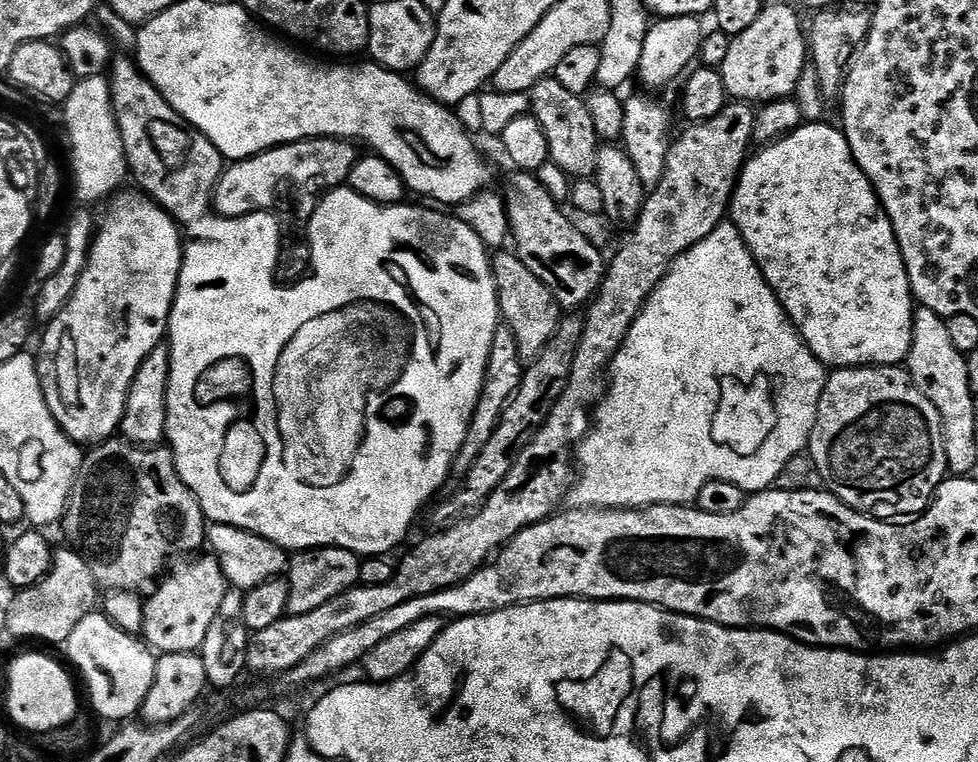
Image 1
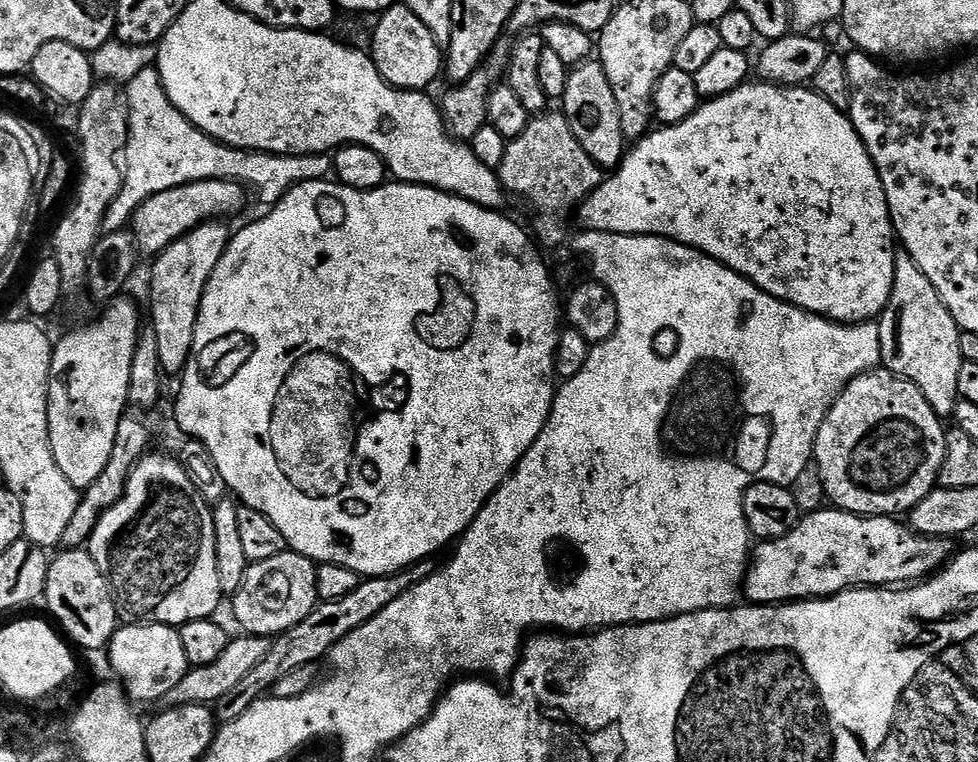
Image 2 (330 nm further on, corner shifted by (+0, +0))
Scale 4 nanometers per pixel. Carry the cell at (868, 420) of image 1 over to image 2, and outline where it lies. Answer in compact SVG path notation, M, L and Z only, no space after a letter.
M891 370L863 372L862 375L854 378L844 387L844 392L834 402L832 409L826 414L826 418L816 435L814 462L822 474L825 497L835 507L845 512L852 512L856 516L891 516L896 518L901 515L899 512L904 512L904 514L911 513L912 508L918 506L918 502L922 502L922 498L926 498L926 494L930 494L932 489L937 487L940 479L942 458L946 454L946 442L944 441L946 428L945 425L942 426L940 424L943 424L941 417L934 414L930 402L926 402L922 390L918 390L918 386L914 382L904 379L903 376L896 375Z

